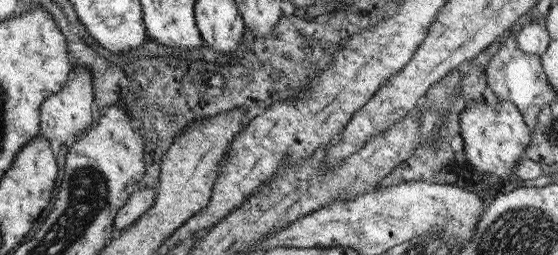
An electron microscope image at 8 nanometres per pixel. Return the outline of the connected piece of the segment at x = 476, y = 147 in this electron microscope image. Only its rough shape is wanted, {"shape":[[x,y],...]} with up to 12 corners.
{"shape":[[515,106],[459,112],[467,162],[509,182],[531,140]]}

